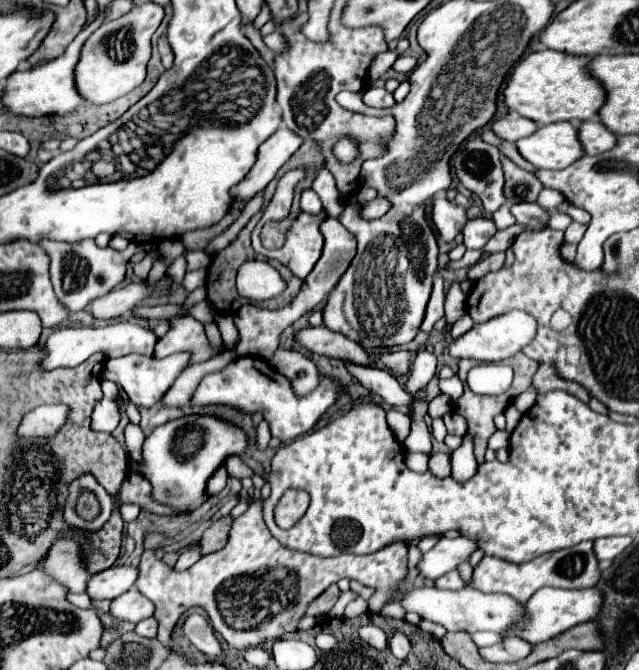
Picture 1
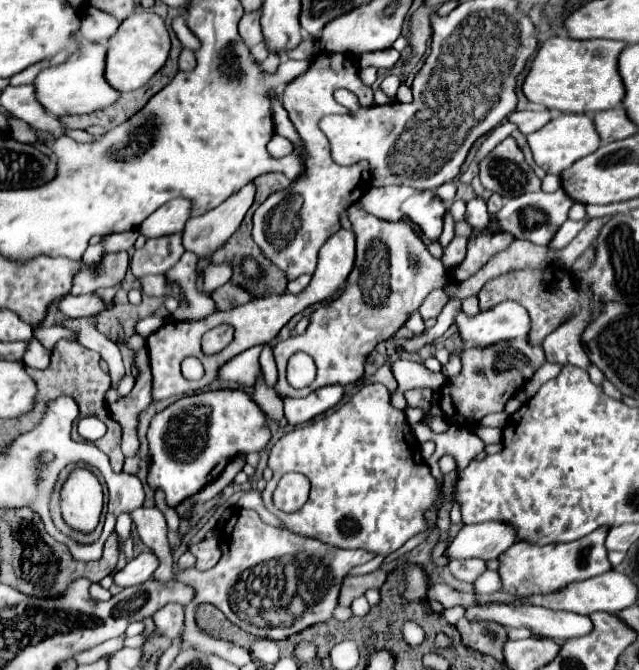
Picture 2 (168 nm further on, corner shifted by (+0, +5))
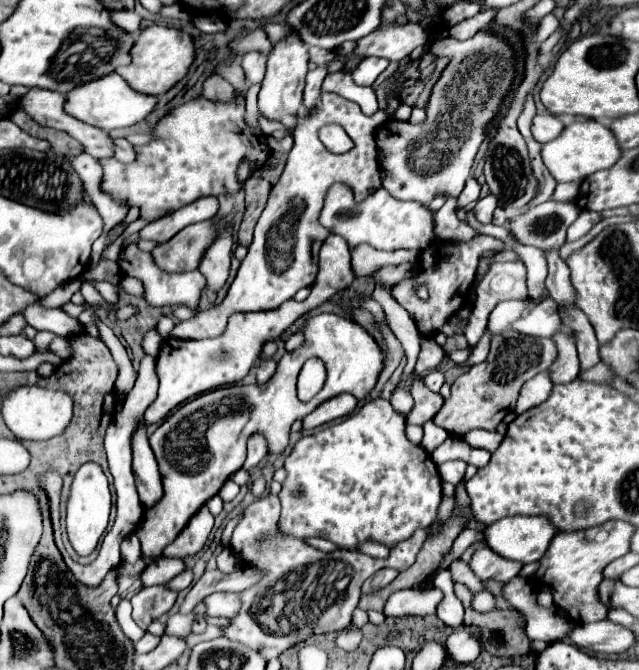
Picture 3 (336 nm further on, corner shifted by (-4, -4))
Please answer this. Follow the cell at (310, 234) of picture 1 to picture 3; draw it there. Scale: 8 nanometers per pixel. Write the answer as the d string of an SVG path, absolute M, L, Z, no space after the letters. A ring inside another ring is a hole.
M320 92L316 108L300 110L296 114L296 126L292 132L294 146L288 154L286 168L270 192L268 204L254 228L252 248L248 248L248 254L242 260L226 298L218 306L214 304L206 310L200 310L194 318L176 324L170 336L184 340L220 336L226 328L230 314L278 308L282 302L290 300L300 288L312 286L318 274L318 252L324 240L330 236L318 220L324 208L328 188L336 182L346 184L354 192L354 200L362 202L382 186L374 146L374 128L384 124L386 120L386 110L378 110L376 114L366 116L358 104L332 92ZM330 122L340 124L354 140L356 148L352 152L346 152L342 156L332 154L318 140L318 128Z

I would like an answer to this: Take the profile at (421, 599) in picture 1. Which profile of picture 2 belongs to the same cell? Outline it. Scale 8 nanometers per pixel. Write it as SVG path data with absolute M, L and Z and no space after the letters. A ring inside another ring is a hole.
M474 605L466 609L466 617L468 619L488 619L488 621L496 621L496 623L504 623L506 627L528 627L536 637L548 637L554 641L568 641L574 637L584 637L588 633L592 633L594 625L592 619L586 615L578 615L578 613L556 613L544 607L532 607L532 605L524 605L524 607L512 607L512 605Z

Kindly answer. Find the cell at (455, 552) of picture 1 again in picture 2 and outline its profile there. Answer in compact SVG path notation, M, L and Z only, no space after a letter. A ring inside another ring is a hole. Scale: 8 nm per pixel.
M484 521L466 525L452 541L450 559L498 559L506 549L518 543L518 531L504 521Z

